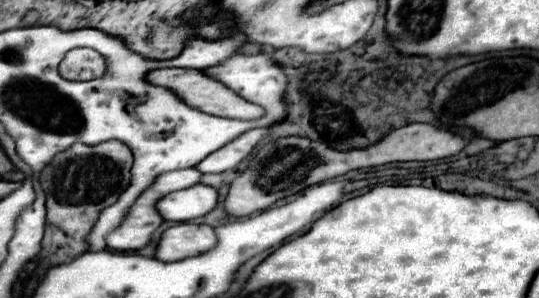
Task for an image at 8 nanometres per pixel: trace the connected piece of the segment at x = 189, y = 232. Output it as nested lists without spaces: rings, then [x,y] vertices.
[[[178,224],[162,234],[156,248],[156,258],[164,262],[184,260],[188,256],[204,254],[216,246],[216,232],[206,224]]]

